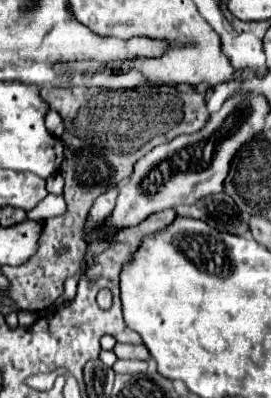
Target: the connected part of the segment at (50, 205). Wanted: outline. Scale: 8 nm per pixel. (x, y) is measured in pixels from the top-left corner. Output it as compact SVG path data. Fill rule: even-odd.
M46 195L44 201L40 201L32 211L28 211L28 219L48 219L48 217L56 217L62 215L66 211L66 203L62 197L56 195Z

